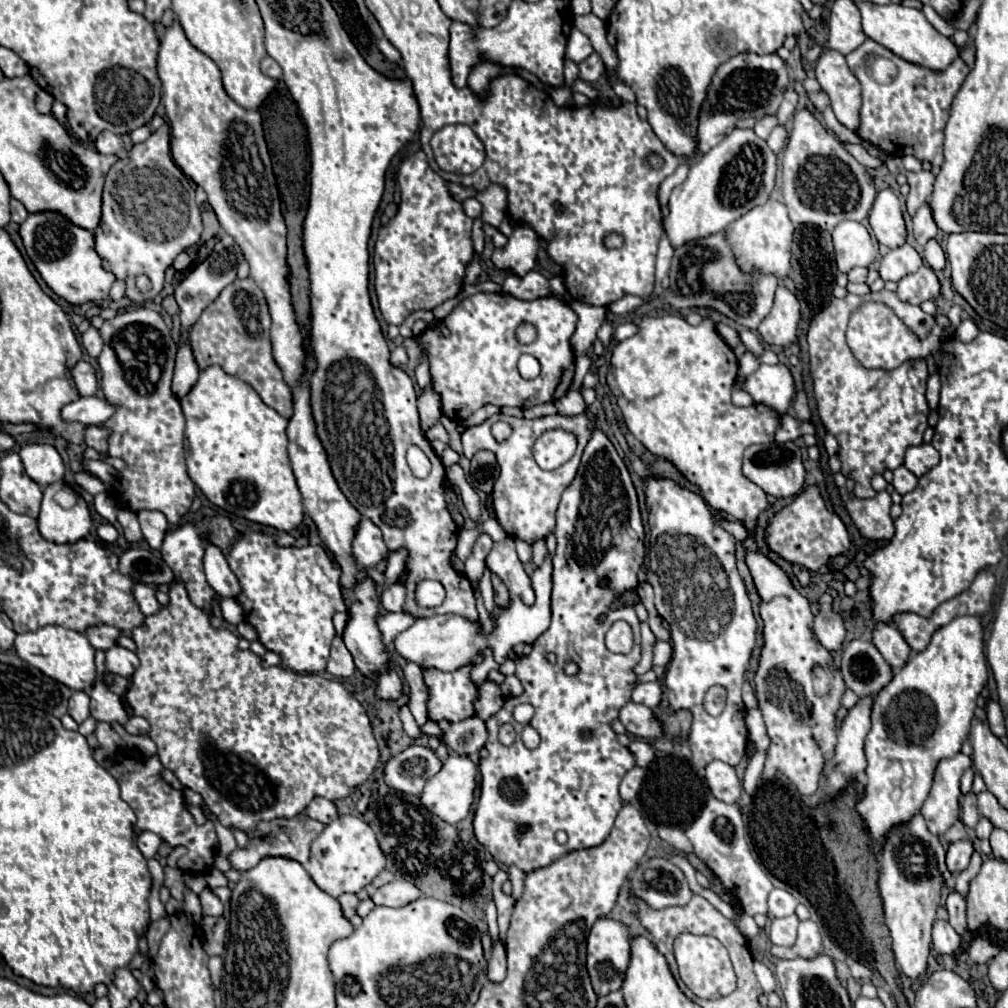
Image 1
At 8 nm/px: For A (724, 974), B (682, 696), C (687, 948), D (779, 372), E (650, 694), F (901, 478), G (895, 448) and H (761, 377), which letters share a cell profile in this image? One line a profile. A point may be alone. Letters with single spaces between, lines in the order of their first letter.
A C
B
D H
E
F
G

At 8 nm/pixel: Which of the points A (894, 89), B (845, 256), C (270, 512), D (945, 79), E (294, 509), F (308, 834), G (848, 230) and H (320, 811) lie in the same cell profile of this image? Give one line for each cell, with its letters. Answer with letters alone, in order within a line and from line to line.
A D
B G
C E
F
H

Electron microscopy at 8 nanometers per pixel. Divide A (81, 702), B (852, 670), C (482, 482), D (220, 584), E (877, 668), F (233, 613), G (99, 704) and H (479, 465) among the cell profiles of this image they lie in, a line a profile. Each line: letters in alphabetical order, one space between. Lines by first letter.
A
B E
C H
D
F
G

